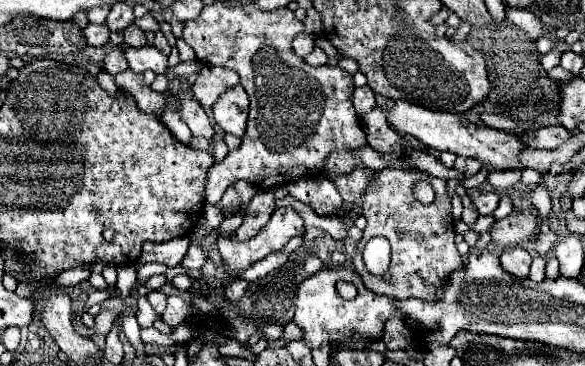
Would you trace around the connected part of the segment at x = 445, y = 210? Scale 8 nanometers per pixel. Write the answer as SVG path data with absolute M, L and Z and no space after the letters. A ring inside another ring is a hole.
M384 154L386 168L380 170L380 174L374 174L374 182L366 188L362 214L368 220L364 228L364 236L358 242L354 266L356 272L362 276L366 288L370 288L376 294L394 296L398 300L404 298L422 298L422 300L434 300L436 286L446 282L446 276L458 268L462 268L462 258L454 244L454 220L452 220L452 204L448 196L446 180L434 178L430 174L424 174L420 170L408 170L398 154ZM418 180L426 180L434 186L436 198L432 204L424 206L412 196L412 184ZM372 236L384 236L392 244L392 262L388 270L382 276L374 276L366 270L362 262L362 250L366 242Z

